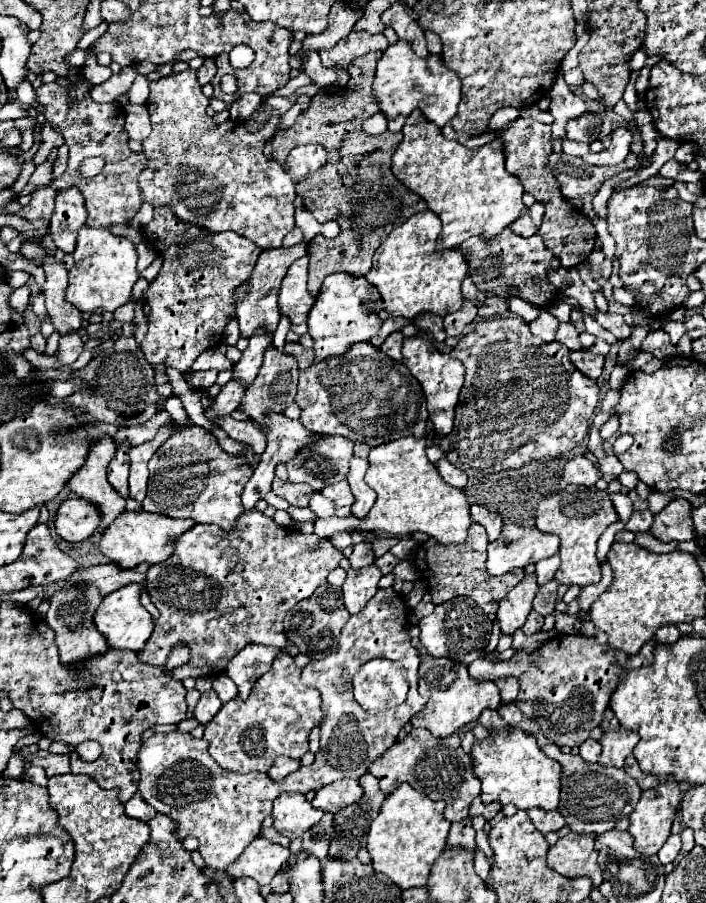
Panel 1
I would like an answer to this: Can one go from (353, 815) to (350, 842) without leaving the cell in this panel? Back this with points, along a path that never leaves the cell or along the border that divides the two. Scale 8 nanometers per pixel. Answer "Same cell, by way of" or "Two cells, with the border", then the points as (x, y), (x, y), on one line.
Same cell, by way of (348, 829)

